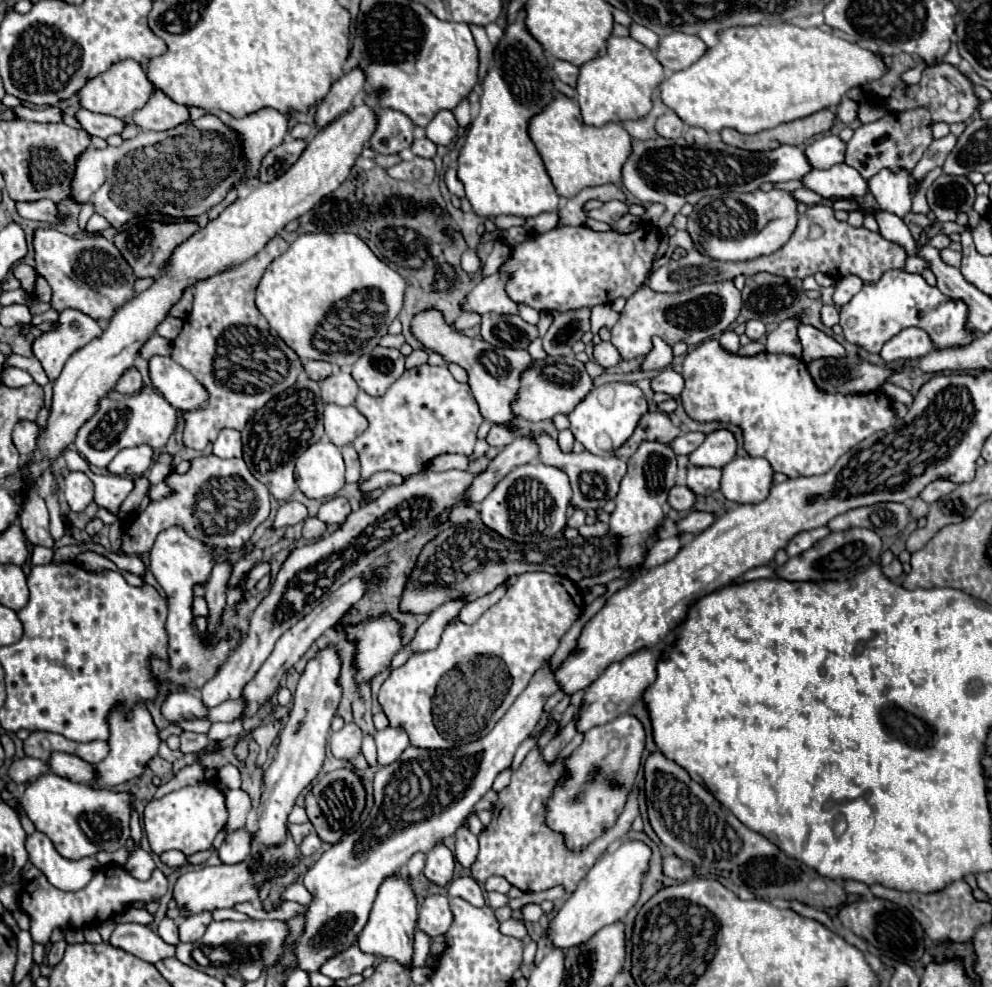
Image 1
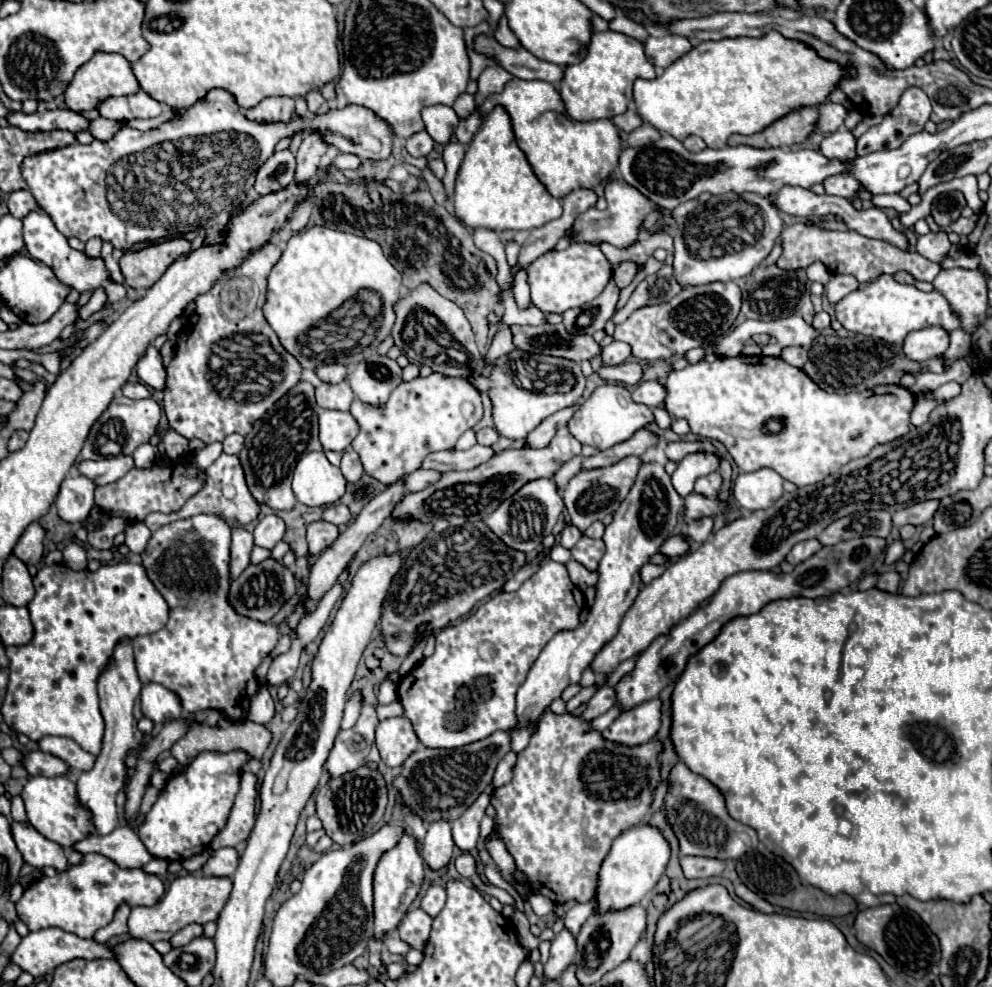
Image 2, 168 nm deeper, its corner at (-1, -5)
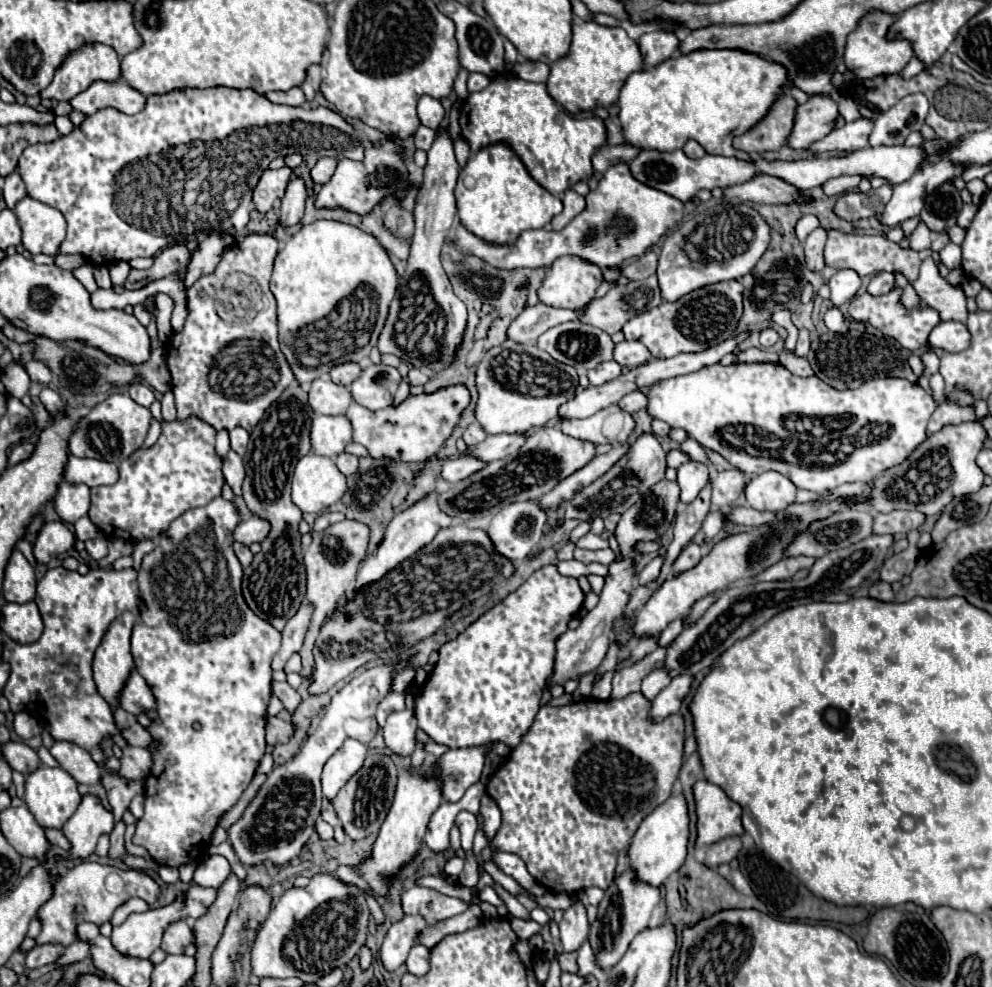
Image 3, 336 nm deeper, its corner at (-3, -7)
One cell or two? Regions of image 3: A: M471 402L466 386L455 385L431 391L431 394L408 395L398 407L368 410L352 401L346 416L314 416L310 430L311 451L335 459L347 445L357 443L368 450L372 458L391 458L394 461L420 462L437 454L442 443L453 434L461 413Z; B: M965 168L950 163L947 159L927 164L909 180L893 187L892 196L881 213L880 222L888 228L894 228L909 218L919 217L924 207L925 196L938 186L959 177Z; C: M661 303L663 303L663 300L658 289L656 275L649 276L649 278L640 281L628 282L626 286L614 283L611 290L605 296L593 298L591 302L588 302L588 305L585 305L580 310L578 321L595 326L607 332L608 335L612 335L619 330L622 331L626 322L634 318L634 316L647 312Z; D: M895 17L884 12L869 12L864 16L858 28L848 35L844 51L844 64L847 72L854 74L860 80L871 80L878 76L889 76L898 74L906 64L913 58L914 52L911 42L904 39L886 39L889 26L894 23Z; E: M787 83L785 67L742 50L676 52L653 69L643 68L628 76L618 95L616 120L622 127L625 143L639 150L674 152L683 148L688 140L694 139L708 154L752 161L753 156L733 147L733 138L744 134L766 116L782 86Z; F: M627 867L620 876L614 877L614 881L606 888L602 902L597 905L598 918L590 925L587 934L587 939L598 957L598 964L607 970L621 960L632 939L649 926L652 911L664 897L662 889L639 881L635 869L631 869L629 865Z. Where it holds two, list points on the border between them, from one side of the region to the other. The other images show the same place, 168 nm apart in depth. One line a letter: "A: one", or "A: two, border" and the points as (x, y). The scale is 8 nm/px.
A: two, border (346, 416), (351, 425), (351, 439), (353, 441)
B: one
C: one
D: one
E: one
F: one

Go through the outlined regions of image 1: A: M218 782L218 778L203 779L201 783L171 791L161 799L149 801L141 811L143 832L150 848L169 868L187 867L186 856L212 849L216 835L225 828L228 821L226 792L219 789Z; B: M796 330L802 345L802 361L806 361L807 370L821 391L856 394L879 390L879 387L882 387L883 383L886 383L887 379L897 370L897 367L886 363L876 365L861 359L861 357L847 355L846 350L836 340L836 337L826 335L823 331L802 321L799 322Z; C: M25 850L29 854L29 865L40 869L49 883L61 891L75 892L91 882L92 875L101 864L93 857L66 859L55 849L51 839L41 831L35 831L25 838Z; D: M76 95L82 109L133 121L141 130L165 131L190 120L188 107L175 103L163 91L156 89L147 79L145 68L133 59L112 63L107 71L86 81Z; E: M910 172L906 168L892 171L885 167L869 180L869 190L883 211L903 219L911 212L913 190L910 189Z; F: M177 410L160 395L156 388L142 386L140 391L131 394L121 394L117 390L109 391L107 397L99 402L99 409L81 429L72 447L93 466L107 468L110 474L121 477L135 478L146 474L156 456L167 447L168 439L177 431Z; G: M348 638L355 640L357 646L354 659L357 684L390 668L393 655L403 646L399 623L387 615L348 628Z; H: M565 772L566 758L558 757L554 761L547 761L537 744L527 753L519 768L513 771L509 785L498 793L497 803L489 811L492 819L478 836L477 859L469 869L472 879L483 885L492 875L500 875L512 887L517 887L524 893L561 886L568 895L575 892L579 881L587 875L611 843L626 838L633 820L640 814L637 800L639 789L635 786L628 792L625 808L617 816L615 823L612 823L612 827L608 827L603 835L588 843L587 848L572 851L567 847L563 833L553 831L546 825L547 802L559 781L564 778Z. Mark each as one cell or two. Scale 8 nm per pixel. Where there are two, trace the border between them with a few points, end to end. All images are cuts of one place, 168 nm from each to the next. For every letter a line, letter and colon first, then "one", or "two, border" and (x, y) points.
A: two, border (159, 855), (164, 850), (169, 849), (180, 850), (186, 855)
B: two, border (846, 355), (815, 358), (808, 364)
C: one
D: two, border (155, 87), (146, 101), (130, 114), (130, 119)
E: one
F: two, border (156, 451), (144, 443), (126, 447), (106, 465), (107, 467)
G: one
H: one

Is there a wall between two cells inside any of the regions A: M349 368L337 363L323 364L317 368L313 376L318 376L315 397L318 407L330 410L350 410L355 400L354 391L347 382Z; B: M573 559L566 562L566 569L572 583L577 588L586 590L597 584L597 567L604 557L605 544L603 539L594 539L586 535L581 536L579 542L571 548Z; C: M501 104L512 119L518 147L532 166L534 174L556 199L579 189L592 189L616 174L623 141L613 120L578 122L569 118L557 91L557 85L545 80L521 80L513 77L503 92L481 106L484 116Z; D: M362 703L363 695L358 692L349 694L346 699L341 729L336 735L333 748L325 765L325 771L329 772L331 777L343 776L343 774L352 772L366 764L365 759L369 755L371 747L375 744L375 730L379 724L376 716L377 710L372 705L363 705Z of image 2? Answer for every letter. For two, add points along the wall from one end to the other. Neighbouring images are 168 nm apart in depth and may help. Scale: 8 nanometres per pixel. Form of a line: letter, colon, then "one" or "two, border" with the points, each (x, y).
A: two, border (345, 377), (337, 383), (318, 382)
B: two, border (572, 559), (583, 563), (589, 569), (596, 570)
C: one
D: two, border (362, 704), (358, 719), (350, 727), (341, 729)

